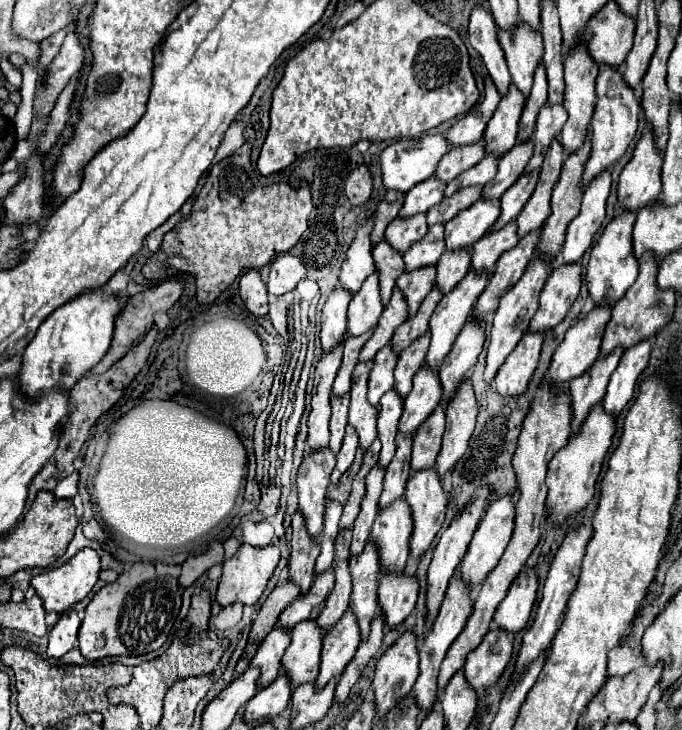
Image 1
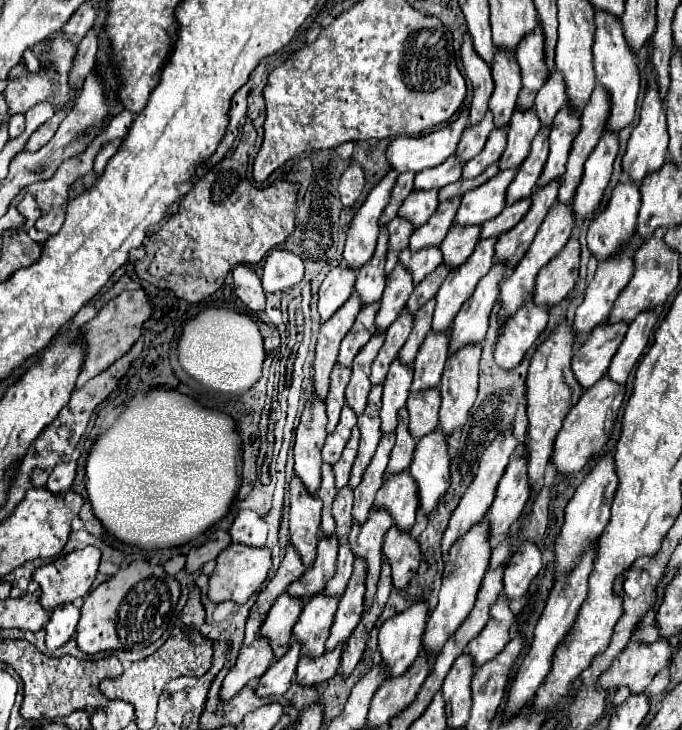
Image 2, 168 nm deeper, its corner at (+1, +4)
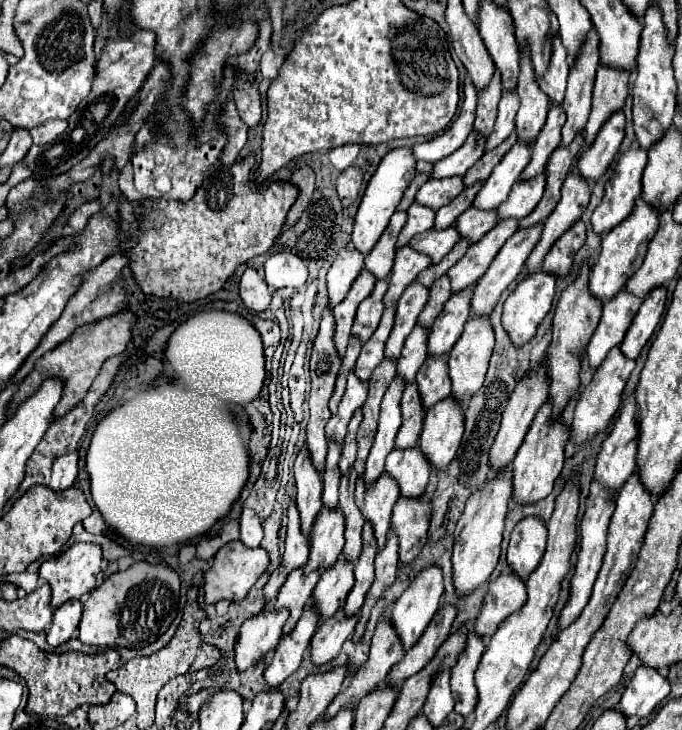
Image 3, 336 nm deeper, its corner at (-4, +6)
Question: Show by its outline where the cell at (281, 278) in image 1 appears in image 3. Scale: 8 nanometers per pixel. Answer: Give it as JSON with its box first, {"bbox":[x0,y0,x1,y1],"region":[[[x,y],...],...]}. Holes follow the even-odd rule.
{"bbox":[265,254,307,290],"region":[[[273,254],[265,262],[265,282],[269,284],[269,290],[301,288],[307,282],[307,266],[295,254]]]}

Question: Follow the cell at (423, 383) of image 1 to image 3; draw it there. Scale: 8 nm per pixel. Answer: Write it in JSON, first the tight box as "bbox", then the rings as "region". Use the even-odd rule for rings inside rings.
{"bbox":[429,288,471,354],"region":[[[471,288],[453,292],[453,296],[447,300],[445,308],[441,310],[439,318],[431,326],[429,334],[429,352],[431,354],[445,354],[453,348],[453,344],[459,340],[463,326],[471,314]]]}

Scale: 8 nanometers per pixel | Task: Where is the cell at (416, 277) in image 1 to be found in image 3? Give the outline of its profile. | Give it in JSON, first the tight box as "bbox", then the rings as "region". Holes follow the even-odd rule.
{"bbox":[409,226,459,262],"region":[[[449,226],[447,230],[425,230],[421,234],[417,234],[409,246],[423,252],[423,254],[429,254],[433,258],[433,262],[439,262],[457,242],[459,242],[459,230],[455,230],[455,226]]]}

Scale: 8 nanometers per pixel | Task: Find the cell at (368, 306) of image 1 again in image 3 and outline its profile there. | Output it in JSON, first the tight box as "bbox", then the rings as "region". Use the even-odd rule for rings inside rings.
{"bbox":[365,212,407,278],"region":[[[395,212],[391,216],[391,222],[383,234],[383,238],[379,238],[379,242],[375,244],[375,250],[371,250],[371,254],[365,258],[365,268],[371,270],[371,274],[375,274],[375,278],[385,278],[391,268],[393,268],[393,260],[395,260],[395,244],[397,244],[397,236],[401,232],[401,228],[407,222],[407,212]]]}

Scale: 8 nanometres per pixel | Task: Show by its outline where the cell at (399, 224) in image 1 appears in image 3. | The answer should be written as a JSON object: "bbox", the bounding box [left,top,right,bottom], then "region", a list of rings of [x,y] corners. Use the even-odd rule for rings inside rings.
{"bbox":[417,178,465,210],"region":[[[443,178],[443,180],[427,180],[421,190],[417,192],[417,202],[423,206],[429,206],[433,210],[439,210],[441,206],[449,204],[455,196],[465,190],[463,178]]]}

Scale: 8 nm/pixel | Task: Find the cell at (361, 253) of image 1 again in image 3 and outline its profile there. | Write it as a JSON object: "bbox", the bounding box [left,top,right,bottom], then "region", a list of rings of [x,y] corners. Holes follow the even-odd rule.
{"bbox":[353,148,417,254],"region":[[[411,148],[389,150],[383,156],[383,160],[379,162],[375,174],[371,176],[371,180],[367,184],[367,190],[365,190],[363,200],[359,204],[359,210],[357,210],[357,216],[355,216],[355,226],[353,226],[353,244],[361,254],[369,254],[371,248],[381,238],[383,230],[389,224],[389,218],[393,216],[393,212],[397,210],[397,206],[403,198],[403,192],[407,190],[409,182],[415,176],[415,164],[417,164],[417,160],[415,160],[415,154],[413,154]]]}

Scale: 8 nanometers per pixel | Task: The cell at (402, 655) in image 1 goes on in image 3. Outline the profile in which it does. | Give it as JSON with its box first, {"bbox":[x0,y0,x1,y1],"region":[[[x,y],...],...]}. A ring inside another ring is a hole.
{"bbox":[393,566,443,648],"region":[[[437,566],[423,568],[393,604],[393,624],[403,642],[403,648],[411,648],[425,632],[433,614],[439,608],[443,594],[443,572]]]}

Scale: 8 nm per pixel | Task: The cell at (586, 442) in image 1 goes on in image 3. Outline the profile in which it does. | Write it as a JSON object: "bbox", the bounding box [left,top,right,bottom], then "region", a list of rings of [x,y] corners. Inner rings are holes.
{"bbox":[571,346,635,444],"region":[[[615,346],[607,354],[603,364],[595,370],[593,380],[589,382],[589,386],[585,386],[579,392],[577,406],[575,406],[575,416],[573,416],[573,424],[571,424],[571,442],[573,444],[583,444],[585,440],[593,438],[597,432],[607,428],[607,424],[613,420],[613,416],[615,416],[615,412],[621,404],[621,394],[623,394],[625,382],[627,382],[633,368],[635,368],[635,360],[625,358],[623,352],[619,350],[619,346]]]}

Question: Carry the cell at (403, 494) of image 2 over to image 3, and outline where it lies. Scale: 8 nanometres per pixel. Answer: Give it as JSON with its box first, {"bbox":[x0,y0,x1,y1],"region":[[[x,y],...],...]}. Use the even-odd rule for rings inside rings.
{"bbox":[387,446,433,496],"region":[[[415,446],[411,450],[391,450],[387,456],[387,474],[399,482],[401,496],[421,496],[429,482],[433,466],[423,458],[423,452]]]}

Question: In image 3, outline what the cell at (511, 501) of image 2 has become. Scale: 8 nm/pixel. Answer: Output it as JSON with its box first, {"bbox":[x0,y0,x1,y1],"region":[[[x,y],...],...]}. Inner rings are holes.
{"bbox":[513,402,569,504],"region":[[[547,402],[539,408],[539,414],[535,416],[521,448],[517,450],[517,456],[513,460],[513,500],[519,504],[537,502],[551,494],[555,478],[561,474],[563,468],[563,452],[565,444],[569,440],[569,430],[565,426],[565,420],[559,418],[559,422],[551,422],[551,406]]]}

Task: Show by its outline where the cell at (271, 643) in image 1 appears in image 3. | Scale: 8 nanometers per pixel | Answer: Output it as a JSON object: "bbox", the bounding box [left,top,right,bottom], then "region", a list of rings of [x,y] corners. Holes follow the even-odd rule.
{"bbox":[275,570,319,634],"region":[[[295,570],[287,576],[285,584],[281,586],[279,594],[277,594],[277,604],[275,608],[289,608],[291,616],[283,626],[283,634],[289,634],[293,630],[293,626],[297,624],[303,608],[307,606],[307,602],[311,600],[313,588],[319,580],[319,572],[311,572],[311,574],[303,574],[303,570]]]}

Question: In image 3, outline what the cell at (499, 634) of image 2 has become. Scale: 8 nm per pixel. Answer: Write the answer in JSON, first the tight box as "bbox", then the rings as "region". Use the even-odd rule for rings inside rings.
{"bbox":[475,574,527,640],"region":[[[501,574],[497,580],[489,584],[489,592],[483,598],[483,606],[475,620],[475,632],[489,640],[499,624],[517,612],[527,600],[525,594],[525,582],[515,574]]]}

